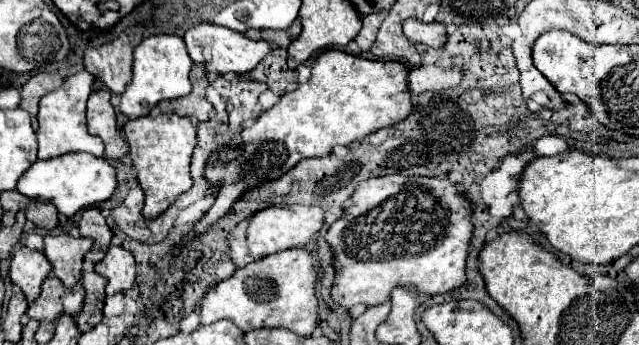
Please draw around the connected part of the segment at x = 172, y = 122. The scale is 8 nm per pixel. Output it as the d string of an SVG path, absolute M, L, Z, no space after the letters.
M162 113L158 117L138 117L124 125L126 143L130 145L130 157L134 161L138 183L146 195L142 215L146 219L156 219L162 215L180 193L192 187L190 159L196 147L196 125L188 117L176 113Z

